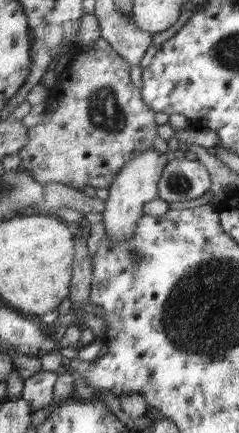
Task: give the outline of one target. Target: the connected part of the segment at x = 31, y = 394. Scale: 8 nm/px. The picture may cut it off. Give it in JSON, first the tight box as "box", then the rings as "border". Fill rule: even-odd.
{"box":[20,371,58,412],"border":[[[40,371],[30,376],[23,384],[20,398],[30,406],[33,412],[55,404],[54,384],[57,383],[58,378],[57,372],[47,371]]]}

